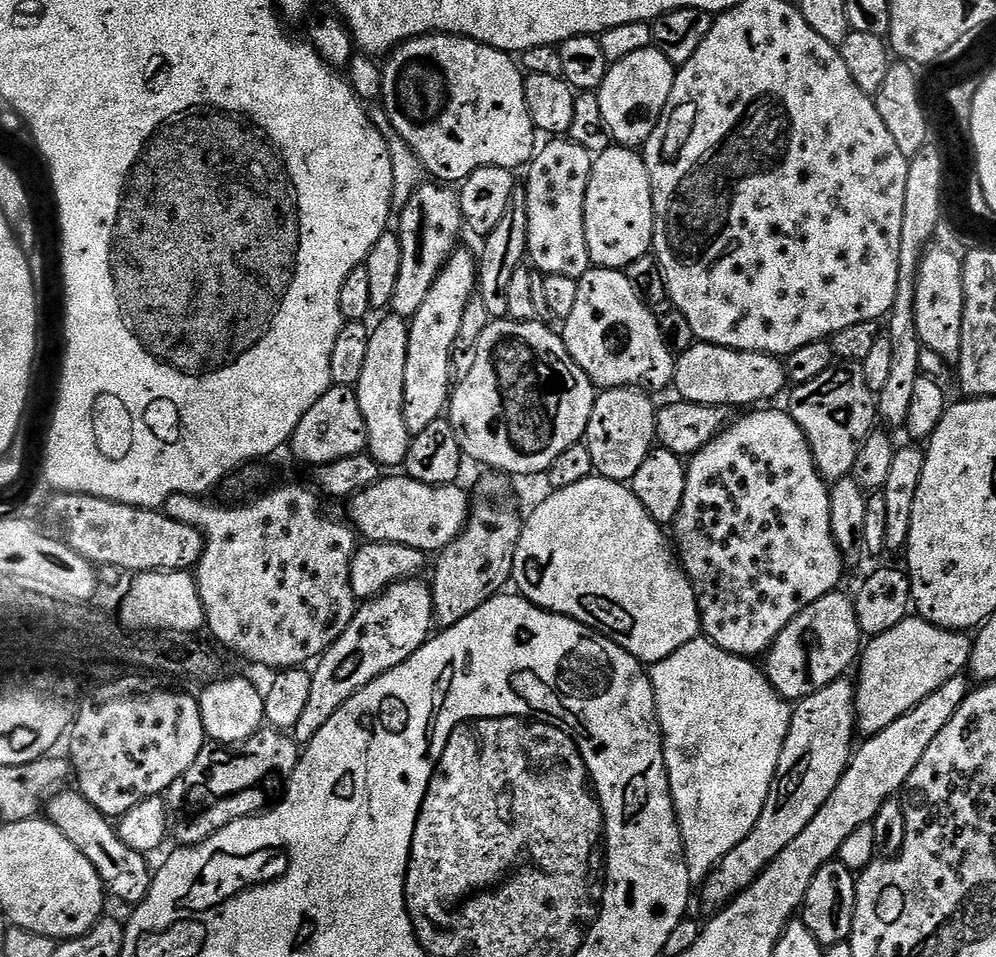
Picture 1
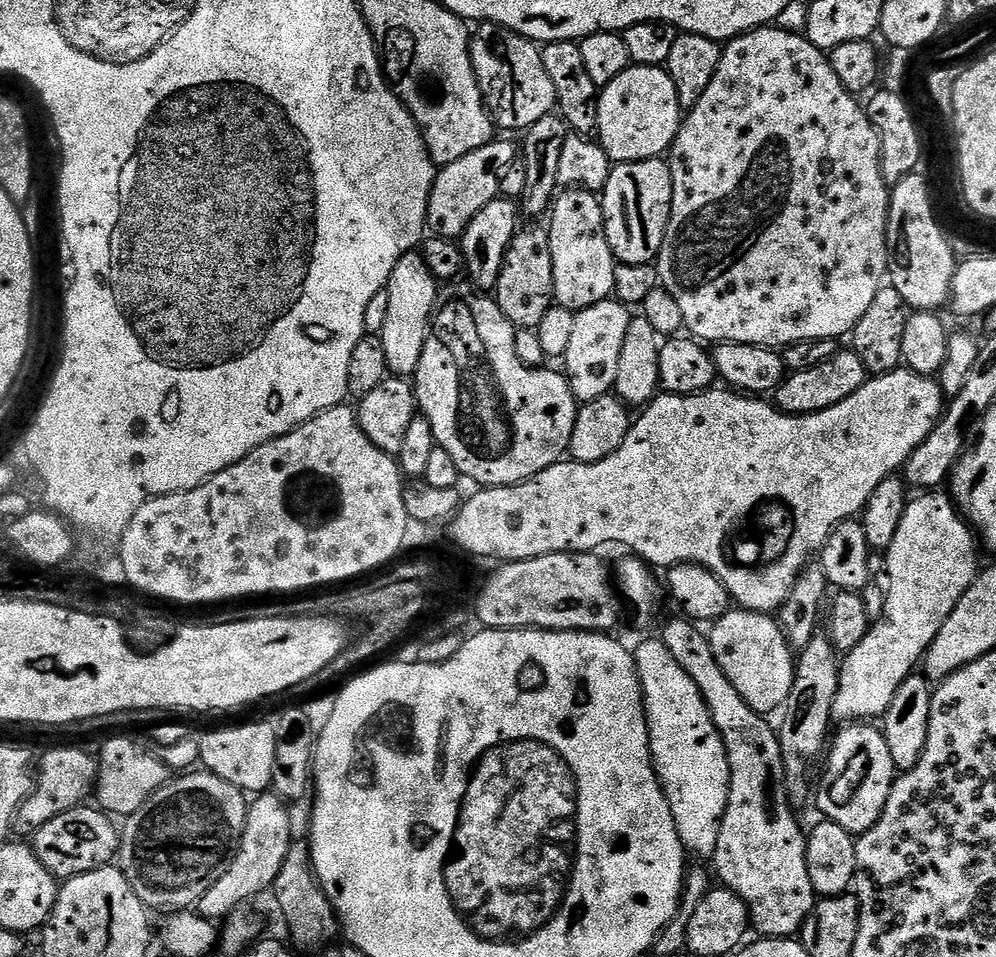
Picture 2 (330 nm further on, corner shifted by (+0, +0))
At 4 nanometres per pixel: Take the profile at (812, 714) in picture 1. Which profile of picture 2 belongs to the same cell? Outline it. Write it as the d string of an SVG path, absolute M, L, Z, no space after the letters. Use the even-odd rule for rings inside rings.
M928 490L917 496L920 496L917 500L916 497L909 499L902 514L902 526L898 526L898 534L894 534L894 542L890 542L886 553L887 596L882 614L869 628L866 638L862 638L854 650L847 652L840 665L840 685L834 698L833 721L872 722L875 716L876 719L883 717L890 702L894 702L894 694L898 694L898 686L902 686L904 679L921 667L928 648L934 638L938 638L938 630L942 630L946 618L950 618L950 610L958 606L962 594L966 594L976 581L978 536L964 519L955 500L944 490Z

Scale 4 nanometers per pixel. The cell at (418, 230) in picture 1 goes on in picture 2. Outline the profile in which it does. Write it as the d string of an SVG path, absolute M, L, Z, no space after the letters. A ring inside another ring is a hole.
M494 138L478 150L470 150L458 162L443 165L437 171L436 181L428 199L427 227L437 236L463 237L466 226L490 201L500 196L500 176L518 158L518 148L508 140Z

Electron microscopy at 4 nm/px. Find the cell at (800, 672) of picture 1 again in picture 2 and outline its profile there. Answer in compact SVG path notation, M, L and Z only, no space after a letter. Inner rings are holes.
M729 610L726 615L715 621L708 632L708 641L714 650L714 658L718 658L718 666L722 666L722 674L734 682L734 690L746 698L746 702L755 712L769 714L783 709L790 698L790 690L794 686L796 677L796 656L794 649L788 644L779 619L767 612L746 612L743 610Z

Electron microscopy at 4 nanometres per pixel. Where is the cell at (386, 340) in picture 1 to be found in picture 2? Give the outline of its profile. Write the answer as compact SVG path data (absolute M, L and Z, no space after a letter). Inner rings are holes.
M413 250L398 258L398 266L394 266L386 289L390 298L390 307L386 310L386 326L378 333L382 346L386 346L386 366L393 377L415 377L438 308L436 288L438 281L434 274L430 274L419 251Z

